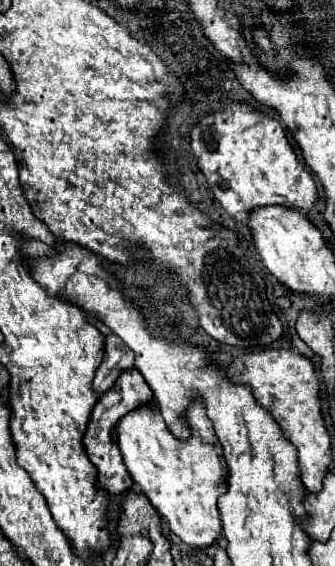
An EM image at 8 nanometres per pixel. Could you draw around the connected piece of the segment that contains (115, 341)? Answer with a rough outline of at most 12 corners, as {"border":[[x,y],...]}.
{"border":[[118,335],[106,337],[104,361],[92,387],[102,395],[134,367],[134,351]]}

